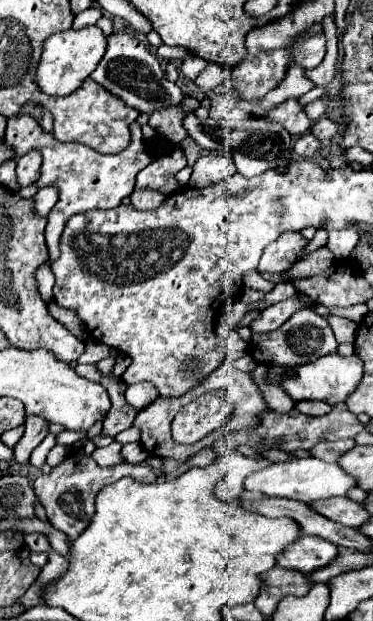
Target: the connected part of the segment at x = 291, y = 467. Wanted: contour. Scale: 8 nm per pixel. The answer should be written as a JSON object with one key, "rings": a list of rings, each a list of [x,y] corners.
{"rings":[[[295,457],[289,461],[277,461],[271,463],[267,469],[251,473],[245,483],[245,491],[297,491],[297,493],[265,493],[265,495],[283,495],[287,499],[297,499],[303,503],[327,499],[327,497],[339,497],[345,495],[349,489],[355,487],[353,479],[345,475],[345,471],[337,463],[325,463],[315,457]]]}

